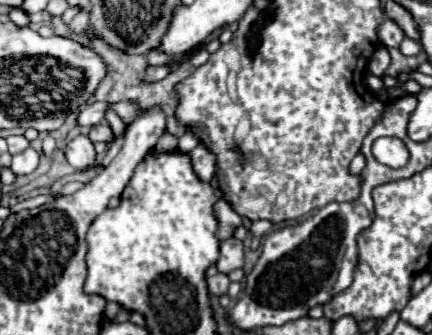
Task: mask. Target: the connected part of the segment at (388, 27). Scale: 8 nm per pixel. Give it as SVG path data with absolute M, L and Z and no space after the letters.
M385 18L385 22L381 22L381 26L377 28L377 36L379 36L379 42L385 46L385 48L395 48L401 44L403 40L403 30L389 18Z

